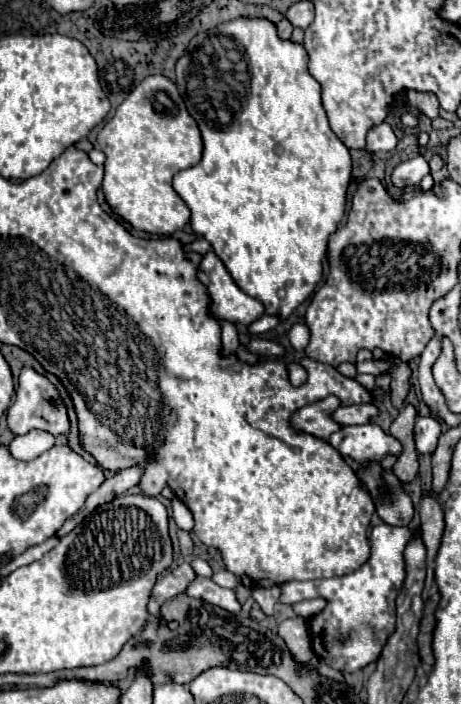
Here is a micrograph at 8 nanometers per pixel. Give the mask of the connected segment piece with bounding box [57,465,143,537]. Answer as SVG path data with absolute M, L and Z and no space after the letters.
M133 465L133 467L127 467L127 469L117 471L111 479L105 479L105 483L101 483L101 487L99 487L95 493L89 495L87 503L85 503L73 517L69 517L69 519L65 521L65 525L57 531L57 535L59 535L59 537L65 537L67 533L71 533L71 531L85 519L87 513L91 513L97 505L103 505L103 503L111 501L113 497L123 495L127 493L129 489L137 487L139 481L141 481L141 477L143 477L141 465Z

